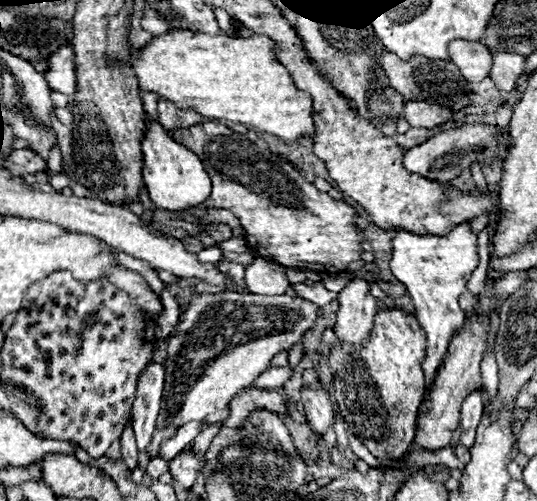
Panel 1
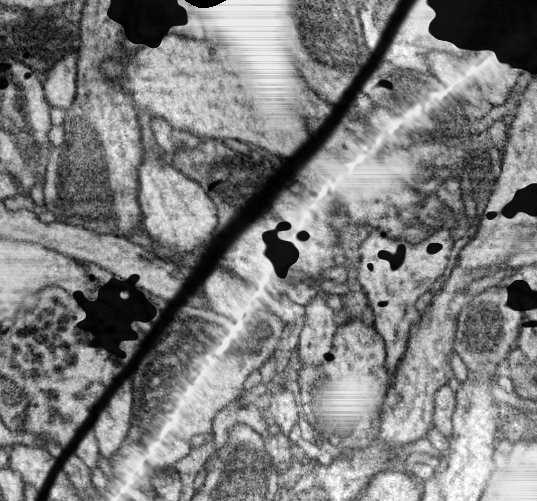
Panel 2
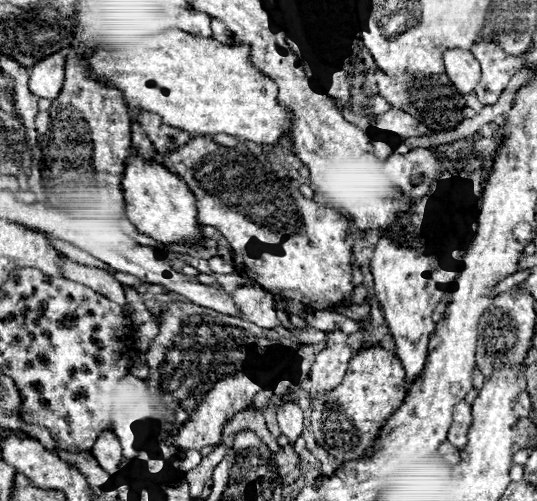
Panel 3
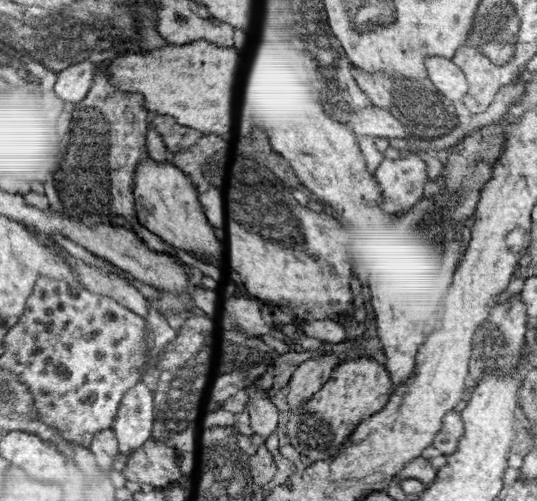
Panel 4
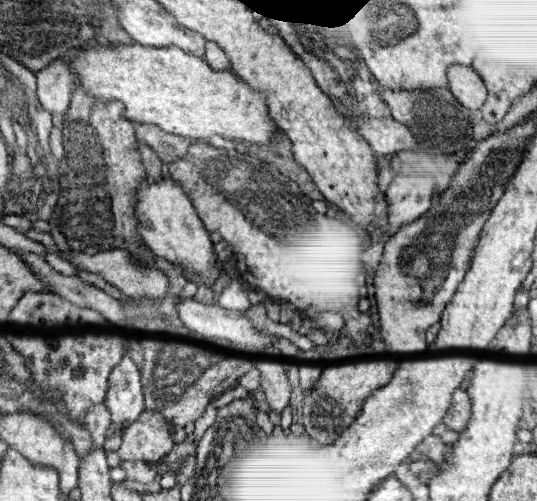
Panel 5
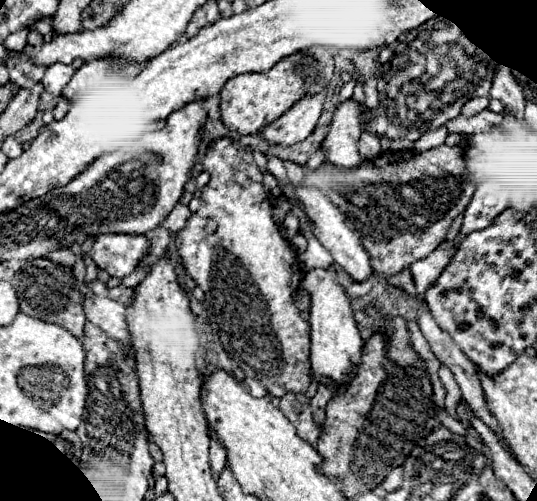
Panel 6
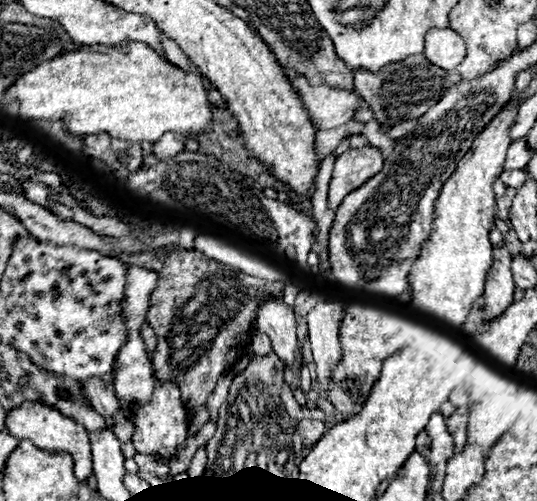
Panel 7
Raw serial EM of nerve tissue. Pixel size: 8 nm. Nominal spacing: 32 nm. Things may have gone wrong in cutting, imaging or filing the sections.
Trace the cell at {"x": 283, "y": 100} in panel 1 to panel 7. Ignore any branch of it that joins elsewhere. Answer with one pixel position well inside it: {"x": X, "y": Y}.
{"x": 129, "y": 90}

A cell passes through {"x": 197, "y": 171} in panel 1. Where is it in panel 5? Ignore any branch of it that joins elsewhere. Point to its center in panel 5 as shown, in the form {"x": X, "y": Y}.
{"x": 165, "y": 216}

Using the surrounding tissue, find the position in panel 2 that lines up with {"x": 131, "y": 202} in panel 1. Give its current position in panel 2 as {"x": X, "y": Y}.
{"x": 124, "y": 230}

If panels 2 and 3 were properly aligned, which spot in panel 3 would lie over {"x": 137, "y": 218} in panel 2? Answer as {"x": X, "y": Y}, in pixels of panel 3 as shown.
{"x": 118, "y": 202}

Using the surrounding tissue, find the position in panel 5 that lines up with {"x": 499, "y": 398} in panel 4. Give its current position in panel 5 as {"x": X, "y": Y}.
{"x": 502, "y": 375}

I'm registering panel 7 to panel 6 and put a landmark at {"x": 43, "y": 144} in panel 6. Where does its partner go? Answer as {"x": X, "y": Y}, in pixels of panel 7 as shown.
{"x": 486, "y": 200}

